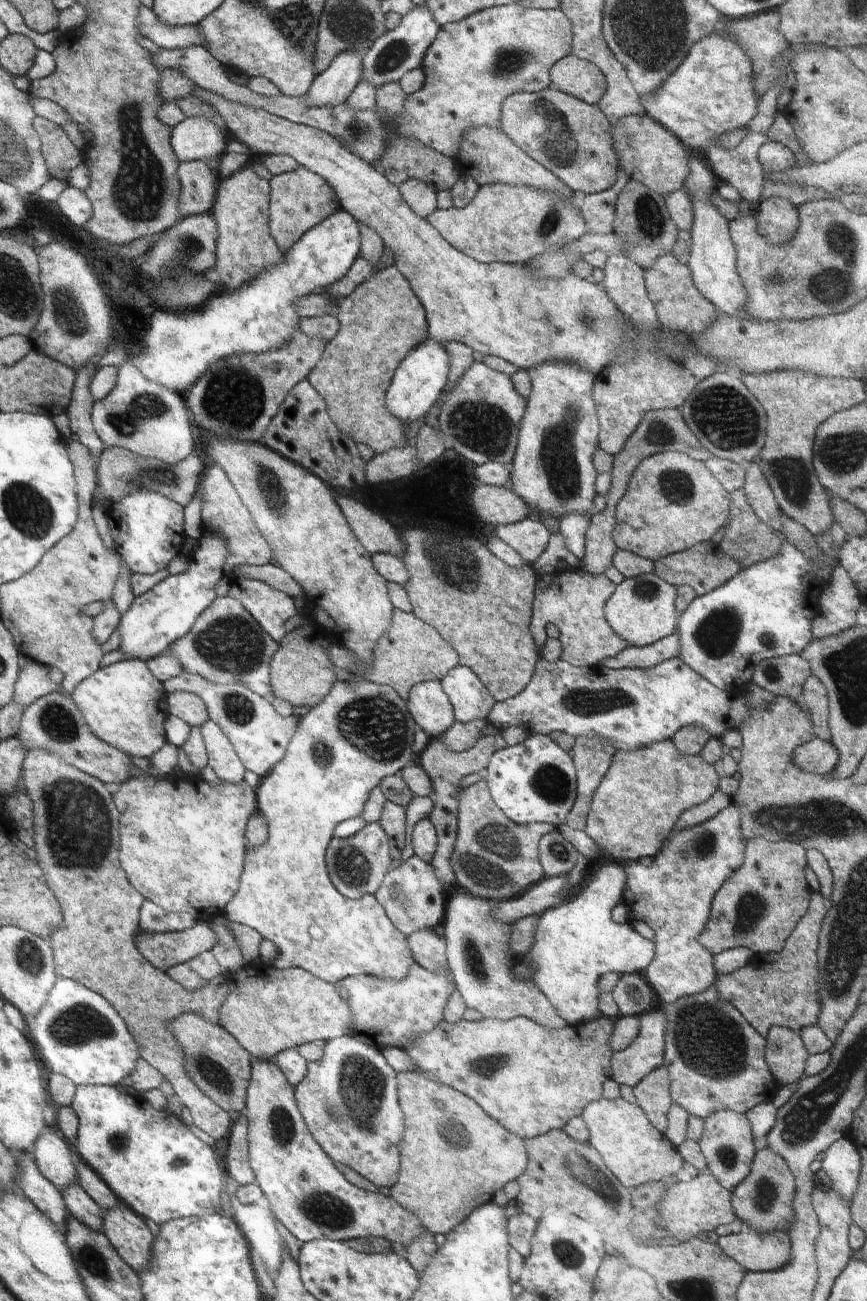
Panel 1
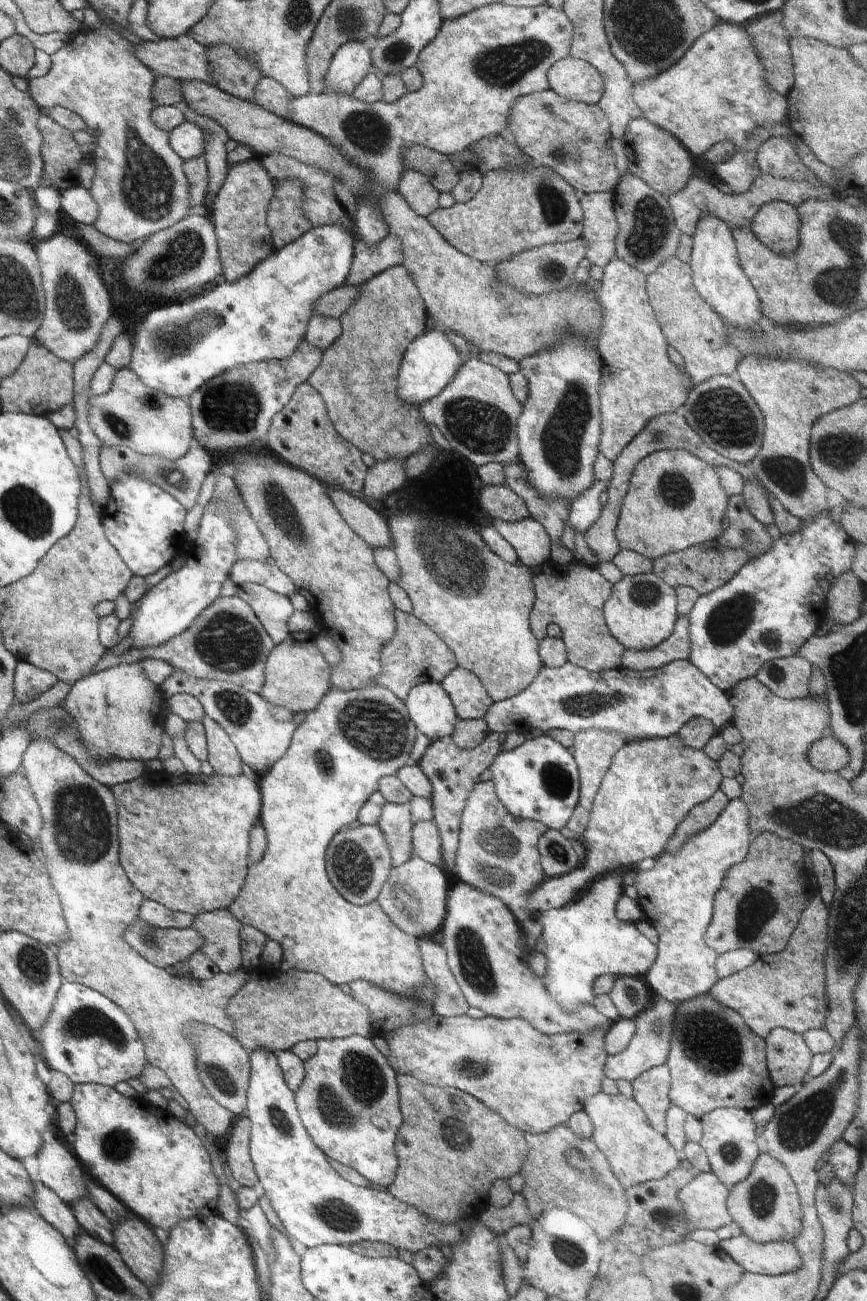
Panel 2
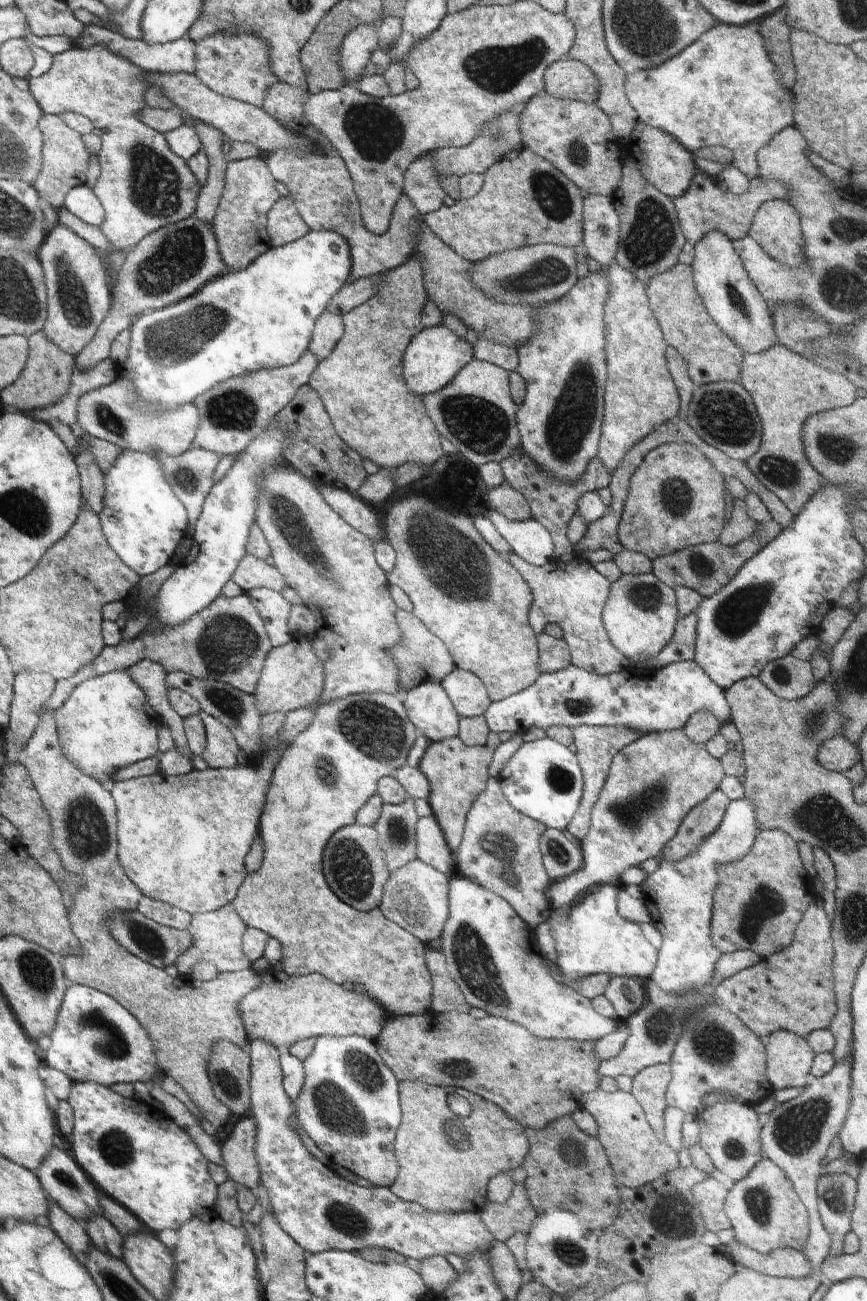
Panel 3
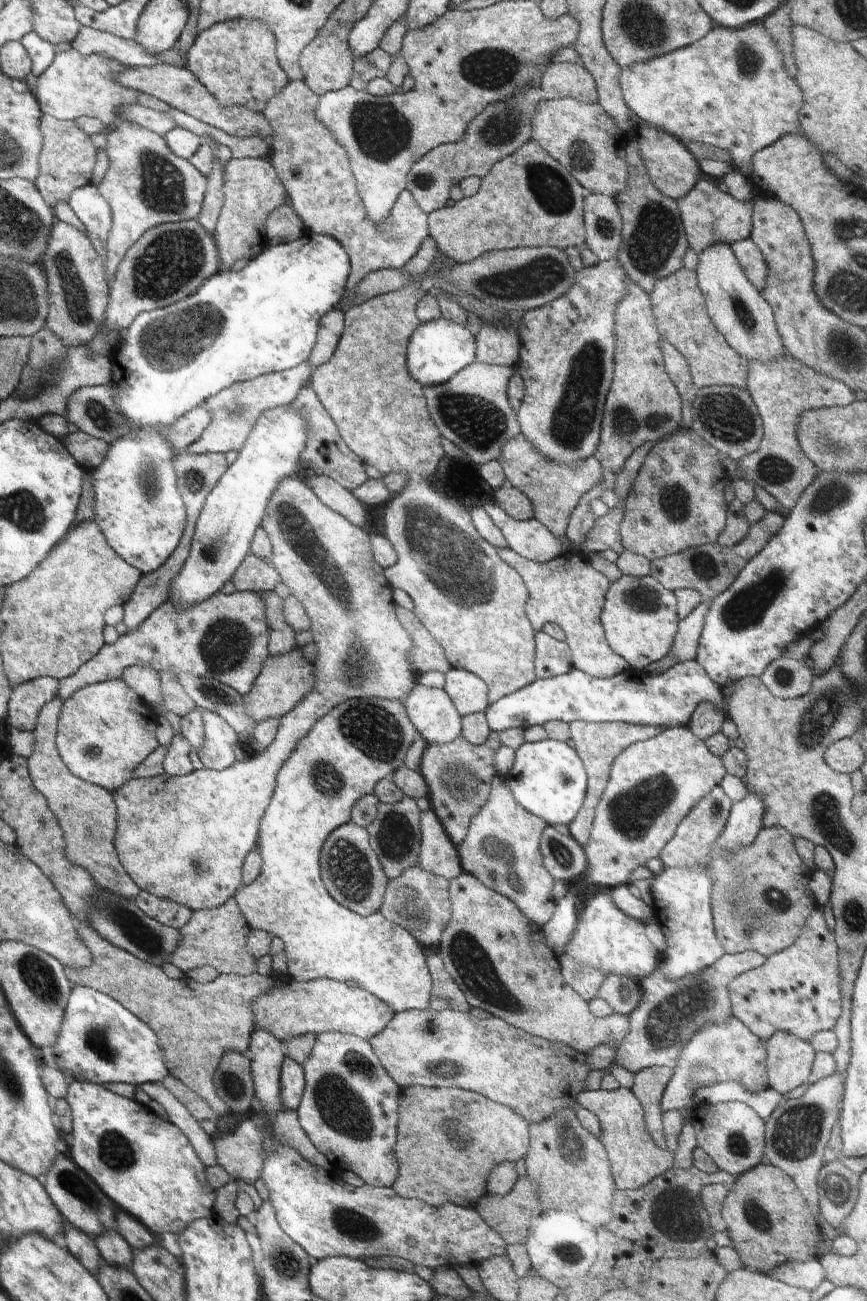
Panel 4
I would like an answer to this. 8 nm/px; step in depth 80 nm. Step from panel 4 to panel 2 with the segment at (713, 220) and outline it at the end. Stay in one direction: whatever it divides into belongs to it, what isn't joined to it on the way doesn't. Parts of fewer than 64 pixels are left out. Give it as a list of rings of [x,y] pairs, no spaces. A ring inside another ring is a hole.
[[[697,167],[696,172],[689,178],[684,189],[676,194],[667,197],[668,204],[671,206],[677,227],[688,237],[693,237],[699,220],[705,215],[712,215],[724,224],[731,232],[738,228],[750,228],[754,215],[760,210],[763,204],[772,201],[784,201],[797,207],[806,199],[836,199],[839,194],[834,188],[828,185],[819,184],[812,188],[808,182],[799,182],[790,179],[781,179],[771,175],[758,175],[753,181],[752,186],[743,193],[722,193],[720,189],[706,180],[704,169]]]

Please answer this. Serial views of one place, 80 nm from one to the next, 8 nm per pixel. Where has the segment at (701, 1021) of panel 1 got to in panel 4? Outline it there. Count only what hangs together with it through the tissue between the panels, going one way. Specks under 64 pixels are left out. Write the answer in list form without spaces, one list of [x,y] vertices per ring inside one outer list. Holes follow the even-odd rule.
[[[728,1018],[722,1026],[720,1024],[708,1024],[702,1030],[698,1030],[686,1046],[682,1046],[676,1066],[672,1068],[673,1076],[666,1086],[661,1099],[662,1110],[678,1110],[684,1108],[692,1110],[696,1104],[696,1092],[704,1086],[698,1086],[696,1072],[709,1071],[713,1073],[710,1080],[714,1085],[724,1082],[742,1082],[752,1094],[760,1094],[760,1090],[770,1088],[766,1070],[767,1054],[764,1042],[759,1040],[738,1018]]]

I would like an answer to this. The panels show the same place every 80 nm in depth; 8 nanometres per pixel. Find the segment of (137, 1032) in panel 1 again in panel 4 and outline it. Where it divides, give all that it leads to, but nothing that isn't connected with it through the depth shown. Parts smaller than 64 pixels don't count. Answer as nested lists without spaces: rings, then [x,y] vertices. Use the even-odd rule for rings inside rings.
[[[55,697],[39,710],[37,723],[32,731],[35,739],[34,753],[31,758],[26,759],[32,783],[44,796],[60,825],[68,861],[87,871],[98,887],[133,901],[141,890],[120,864],[114,847],[117,809],[111,796],[112,792],[77,778],[58,755],[55,739],[62,708],[63,702]],[[76,920],[76,928],[93,962],[89,968],[67,969],[72,985],[89,987],[114,998],[125,1010],[143,1021],[160,1040],[168,1074],[205,1100],[220,1118],[232,1113],[214,1090],[214,1072],[225,1053],[249,1050],[250,1036],[254,1031],[250,1002],[272,990],[277,976],[219,974],[213,982],[205,984],[192,983],[188,977],[171,980],[160,967],[111,946],[87,923]]]

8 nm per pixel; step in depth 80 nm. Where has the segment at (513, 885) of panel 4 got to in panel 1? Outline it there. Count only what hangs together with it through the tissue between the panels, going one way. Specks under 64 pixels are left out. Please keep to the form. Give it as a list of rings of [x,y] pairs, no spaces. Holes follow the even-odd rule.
[[[485,779],[462,788],[457,819],[457,839],[450,862],[459,888],[478,898],[497,902],[518,898],[526,889],[544,878],[545,872],[539,859],[539,840],[555,828],[548,823],[519,825],[512,822],[512,819],[509,819],[499,806],[496,806]]]

